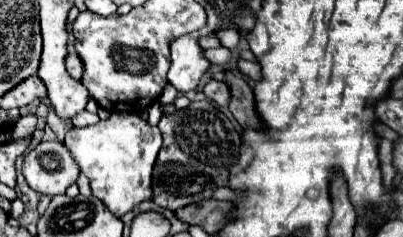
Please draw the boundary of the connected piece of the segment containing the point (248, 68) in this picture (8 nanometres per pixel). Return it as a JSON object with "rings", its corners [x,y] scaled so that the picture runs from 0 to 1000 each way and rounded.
{"rings":[[[593,253],[593,295],[603,304],[603,312],[613,312],[618,329],[628,329],[628,338],[648,338],[648,278],[638,270],[638,262],[613,262],[613,253]]]}

